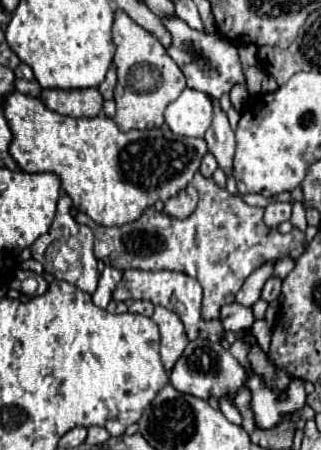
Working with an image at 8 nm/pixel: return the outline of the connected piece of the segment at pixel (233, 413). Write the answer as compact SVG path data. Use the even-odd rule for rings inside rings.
M222 399L222 403L220 403L220 411L224 413L224 417L226 417L230 423L234 423L234 425L240 425L240 423L242 423L242 415L240 415L240 411L238 411L230 401Z

